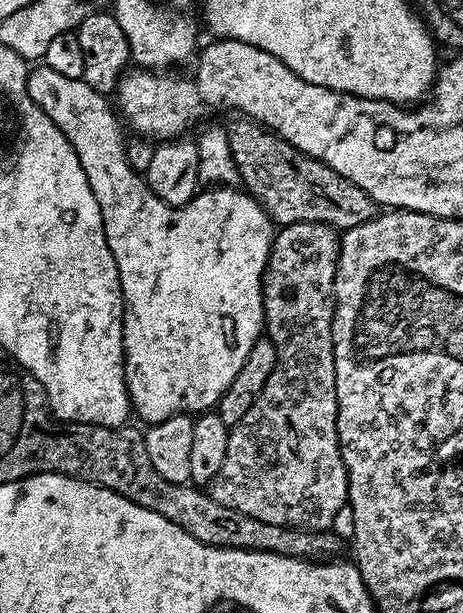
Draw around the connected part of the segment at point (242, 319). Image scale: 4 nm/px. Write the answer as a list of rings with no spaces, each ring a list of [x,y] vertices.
[[[40,63],[29,68],[26,91],[30,99],[34,99],[38,108],[56,124],[58,131],[66,135],[70,147],[74,147],[82,163],[82,171],[86,171],[90,191],[94,191],[94,199],[98,199],[98,207],[102,211],[106,243],[110,247],[110,255],[114,255],[116,260],[120,276],[120,294],[124,297],[124,378],[128,388],[128,403],[131,412],[135,416],[137,413],[144,423],[157,425],[171,417],[199,415],[211,410],[220,402],[220,397],[226,391],[226,387],[234,383],[234,375],[242,371],[242,363],[246,363],[246,355],[250,355],[250,347],[254,347],[254,343],[261,337],[264,329],[264,268],[268,265],[268,256],[272,250],[274,236],[272,218],[252,198],[251,193],[240,187],[208,187],[197,192],[196,198],[185,205],[167,205],[162,199],[158,199],[158,195],[154,195],[148,182],[141,174],[132,170],[126,159],[125,130],[122,128],[122,121],[117,110],[113,108],[105,94],[94,91],[94,87],[90,87],[83,79],[66,79],[66,75],[61,75],[58,71],[50,71],[48,65]]]

